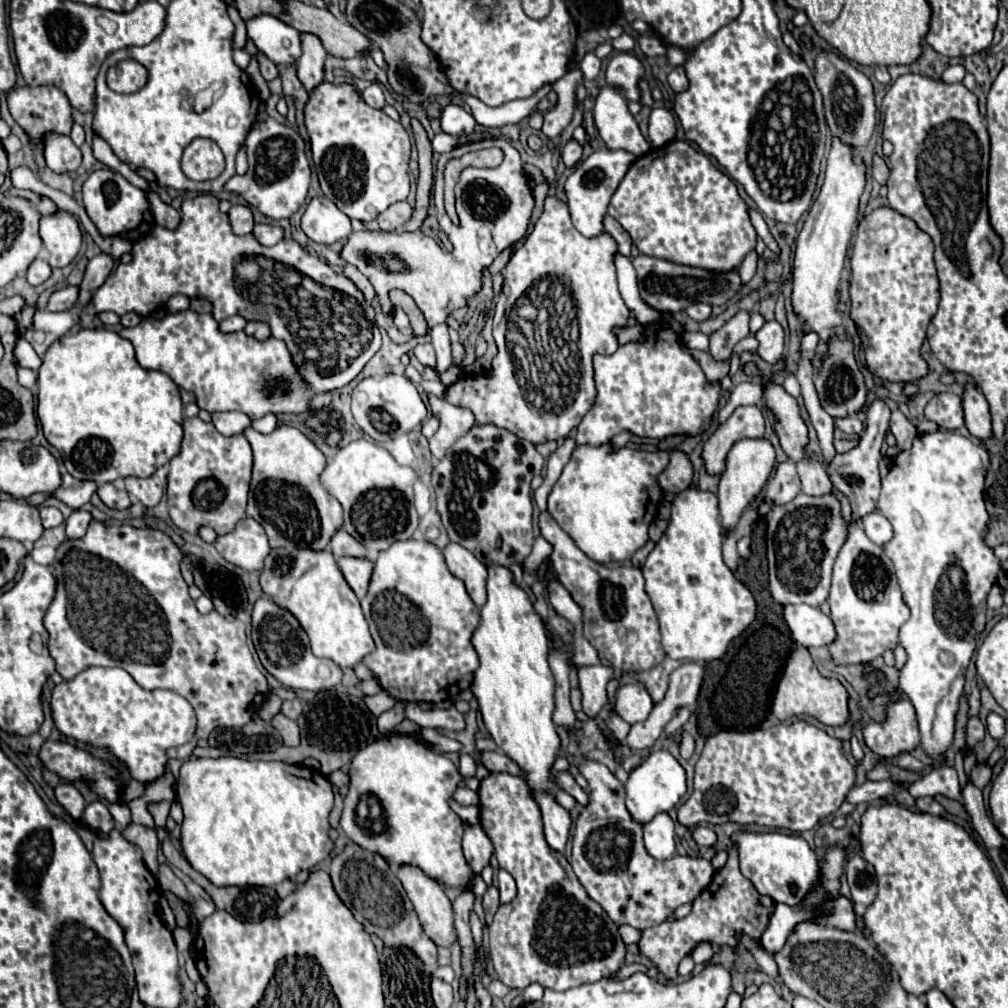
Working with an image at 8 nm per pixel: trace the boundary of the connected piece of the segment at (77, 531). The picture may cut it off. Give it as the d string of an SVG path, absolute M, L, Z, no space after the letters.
M74 510L70 518L66 520L66 536L68 538L82 538L88 524L92 520L92 514L86 510Z

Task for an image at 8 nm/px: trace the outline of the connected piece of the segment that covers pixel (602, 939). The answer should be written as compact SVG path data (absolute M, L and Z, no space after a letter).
M506 772L488 774L480 782L478 796L480 824L494 844L494 856L518 884L518 896L498 908L488 928L490 956L498 978L516 990L532 982L550 990L568 990L618 970L626 954L618 928L586 896L566 858L546 844L542 812L528 782Z

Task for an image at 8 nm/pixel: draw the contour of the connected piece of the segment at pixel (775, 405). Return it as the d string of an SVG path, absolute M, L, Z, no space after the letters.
M746 362L744 364L744 374L746 376L758 376L760 384L764 388L762 396L762 406L764 410L772 412L776 418L776 434L780 438L780 446L786 452L786 456L794 462L808 460L810 454L806 452L808 446L808 426L800 414L798 400L790 396L784 386L776 384L768 374L762 374L762 370L756 366L756 362Z

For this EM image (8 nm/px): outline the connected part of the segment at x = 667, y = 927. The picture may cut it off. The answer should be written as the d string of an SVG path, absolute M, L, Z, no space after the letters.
M734 844L728 852L728 862L724 864L724 868L714 874L712 882L692 902L692 912L682 920L666 920L654 928L642 930L638 948L642 956L656 964L658 972L666 980L674 980L678 976L680 960L688 956L700 942L736 948L740 944L740 932L746 932L754 940L754 944L762 948L762 934L768 928L774 906L776 904L772 898L758 894L754 884L750 884L750 880L742 876L738 866L738 848Z

